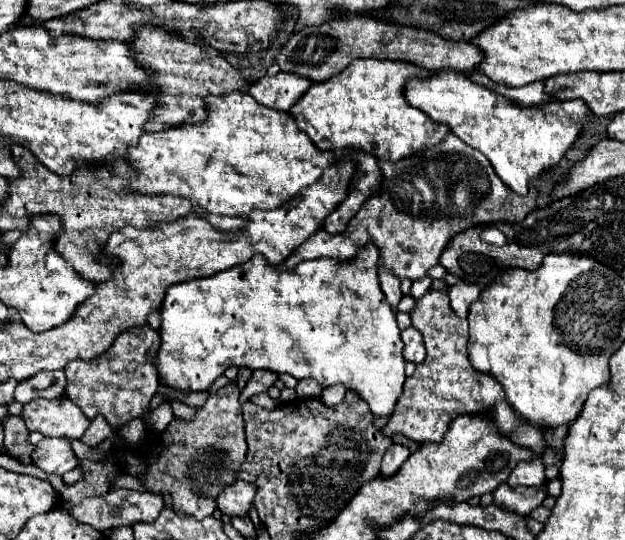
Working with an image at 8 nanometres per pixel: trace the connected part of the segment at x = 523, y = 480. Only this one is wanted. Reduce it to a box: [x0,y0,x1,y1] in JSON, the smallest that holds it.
[508,460,546,488]

